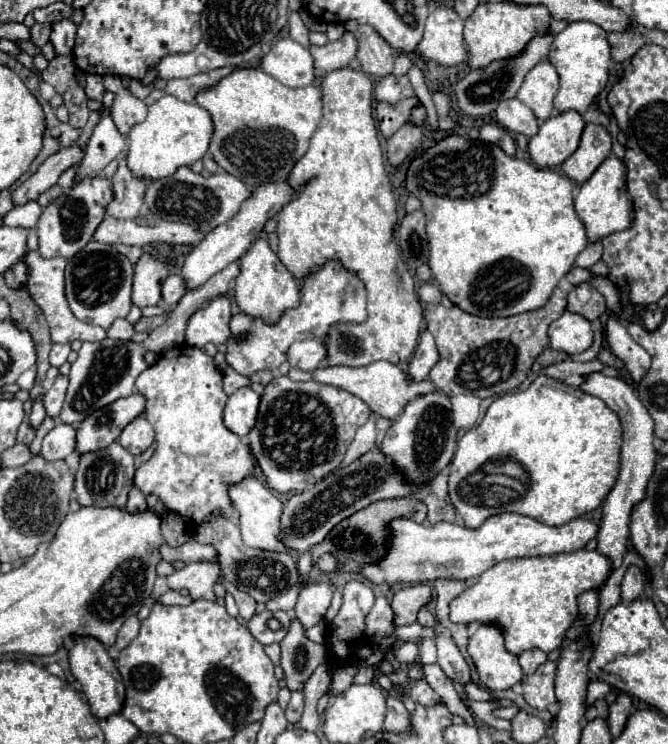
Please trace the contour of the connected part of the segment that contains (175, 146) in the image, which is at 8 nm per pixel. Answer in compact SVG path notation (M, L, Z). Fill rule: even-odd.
M164 94L148 108L146 120L136 124L128 134L128 168L132 174L144 176L148 180L172 176L180 166L190 166L208 152L212 130L212 116L204 108L200 108L196 102L188 104Z

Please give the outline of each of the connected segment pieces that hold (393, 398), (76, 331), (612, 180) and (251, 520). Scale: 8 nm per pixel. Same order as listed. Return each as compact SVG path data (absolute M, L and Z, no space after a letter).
M374 362L370 366L362 366L362 368L350 368L350 366L320 366L314 370L314 380L320 382L320 384L330 384L330 386L336 386L336 388L342 388L342 390L348 390L350 394L358 396L360 400L364 400L370 410L378 416L384 416L384 418L398 418L404 410L404 406L412 400L412 398L418 398L420 394L430 394L436 390L436 386L426 378L426 380L410 380L408 378L408 372L404 372L400 366L392 364L392 362Z
M26 252L26 256L22 258L28 266L30 266L30 276L28 276L28 284L26 290L30 292L30 296L36 300L36 304L42 308L46 322L50 326L50 334L52 334L52 342L60 342L60 344L70 344L74 340L82 340L82 342L100 342L106 338L106 332L100 326L92 326L88 322L78 320L72 310L68 308L68 300L64 294L64 268L66 268L66 260L58 258L58 260L48 260L44 256L40 256L40 252Z
M608 156L574 196L574 208L586 226L588 242L598 242L604 236L626 230L630 226L630 208L628 194L624 190L624 174L624 164L616 156Z
M244 478L240 484L230 486L230 500L238 510L238 524L242 530L242 540L250 548L262 548L270 552L288 552L288 548L280 542L280 514L282 502L272 494L268 486L258 482L256 478Z

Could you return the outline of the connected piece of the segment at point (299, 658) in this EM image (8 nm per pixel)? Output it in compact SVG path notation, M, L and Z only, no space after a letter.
M292 620L290 632L280 642L282 648L282 670L286 676L288 690L302 690L312 672L328 662L324 644L316 644L304 636L304 628L298 620Z

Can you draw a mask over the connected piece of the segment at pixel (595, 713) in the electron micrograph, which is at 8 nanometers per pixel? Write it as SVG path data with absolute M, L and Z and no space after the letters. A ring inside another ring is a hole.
M598 700L590 706L590 710L586 710L586 718L588 720L594 720L594 718L608 718L608 704L606 700Z

